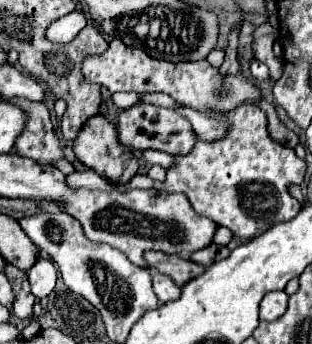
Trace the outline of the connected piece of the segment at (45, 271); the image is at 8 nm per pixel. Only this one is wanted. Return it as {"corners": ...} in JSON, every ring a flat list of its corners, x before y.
{"corners":[[38,260,32,270,28,270,28,282,32,286,32,294,42,300,46,298,56,284,56,266,50,260]]}

